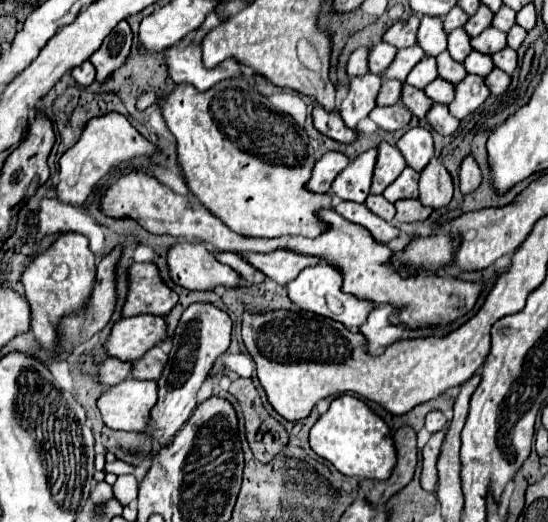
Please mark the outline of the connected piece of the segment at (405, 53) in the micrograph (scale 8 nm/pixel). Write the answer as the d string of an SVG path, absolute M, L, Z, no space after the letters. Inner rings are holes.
M415 44L411 48L405 48L405 50L397 50L397 56L395 60L391 62L391 66L381 74L383 80L401 80L405 82L407 74L411 72L411 68L423 58L421 54L421 48Z

